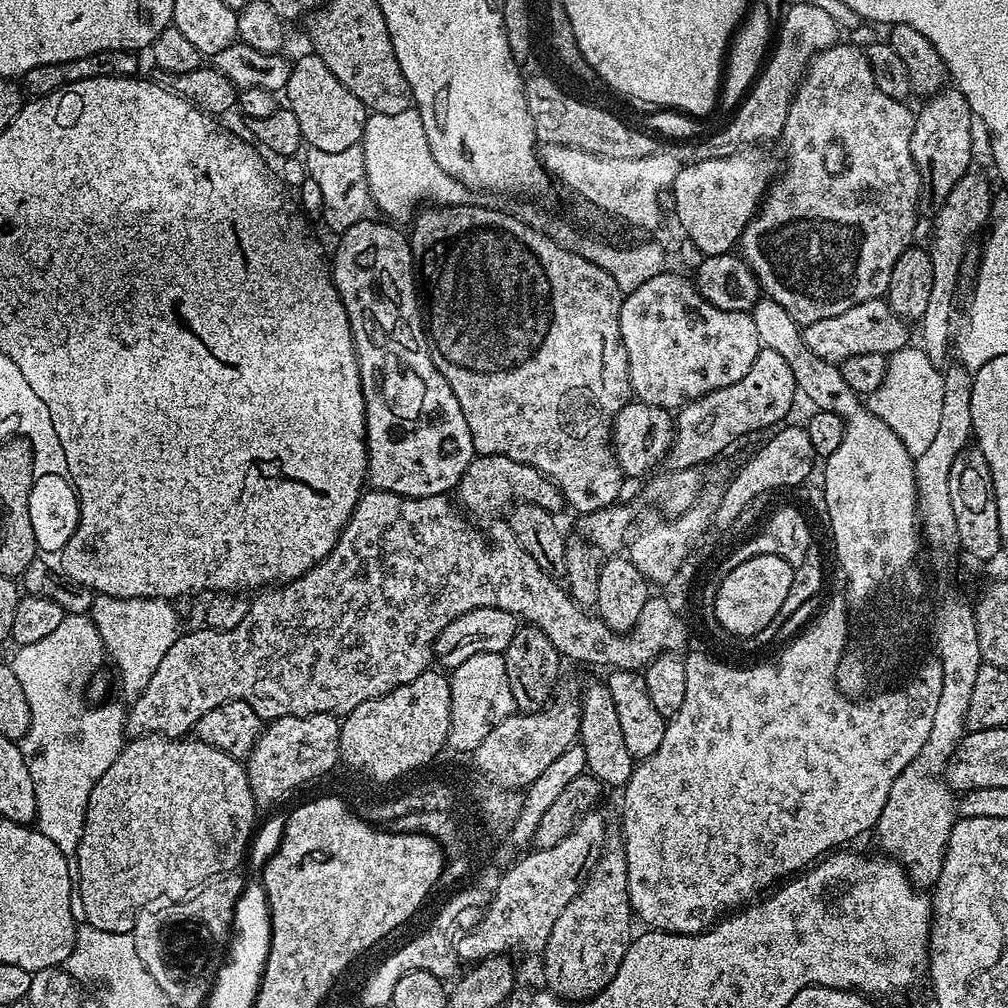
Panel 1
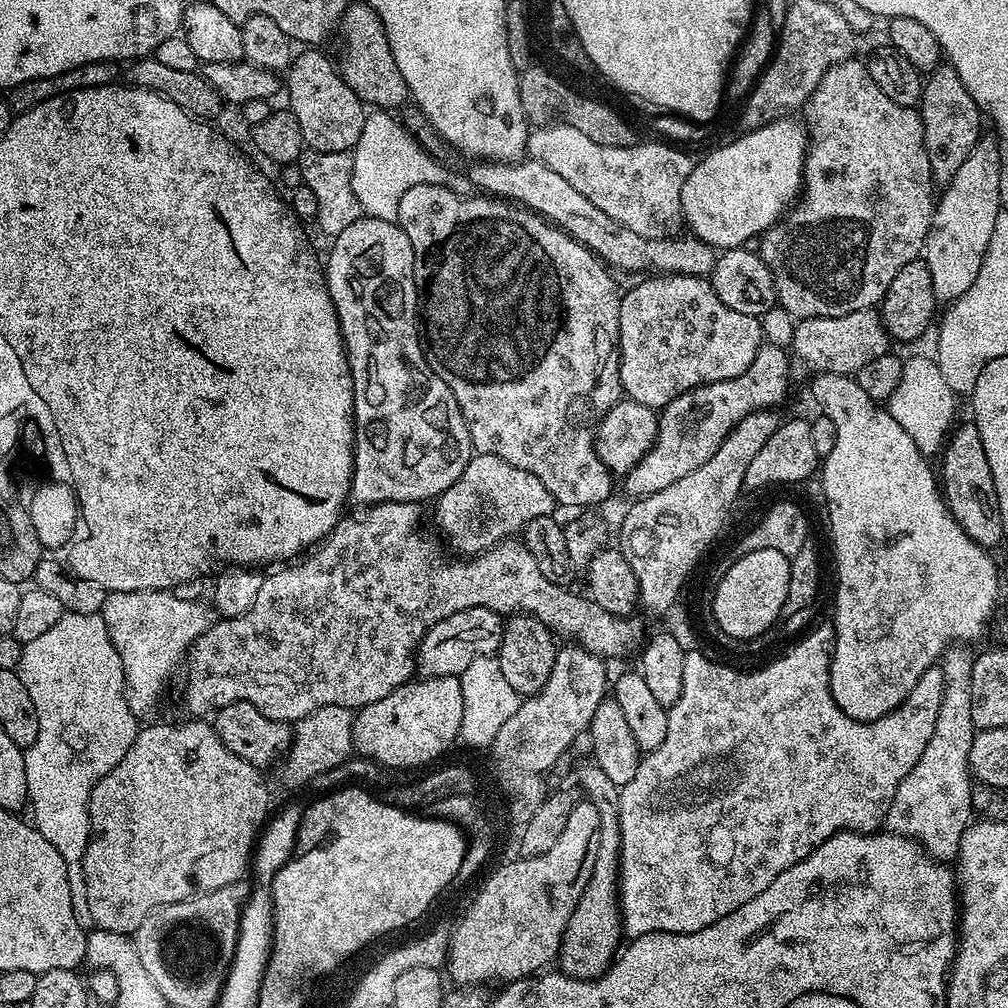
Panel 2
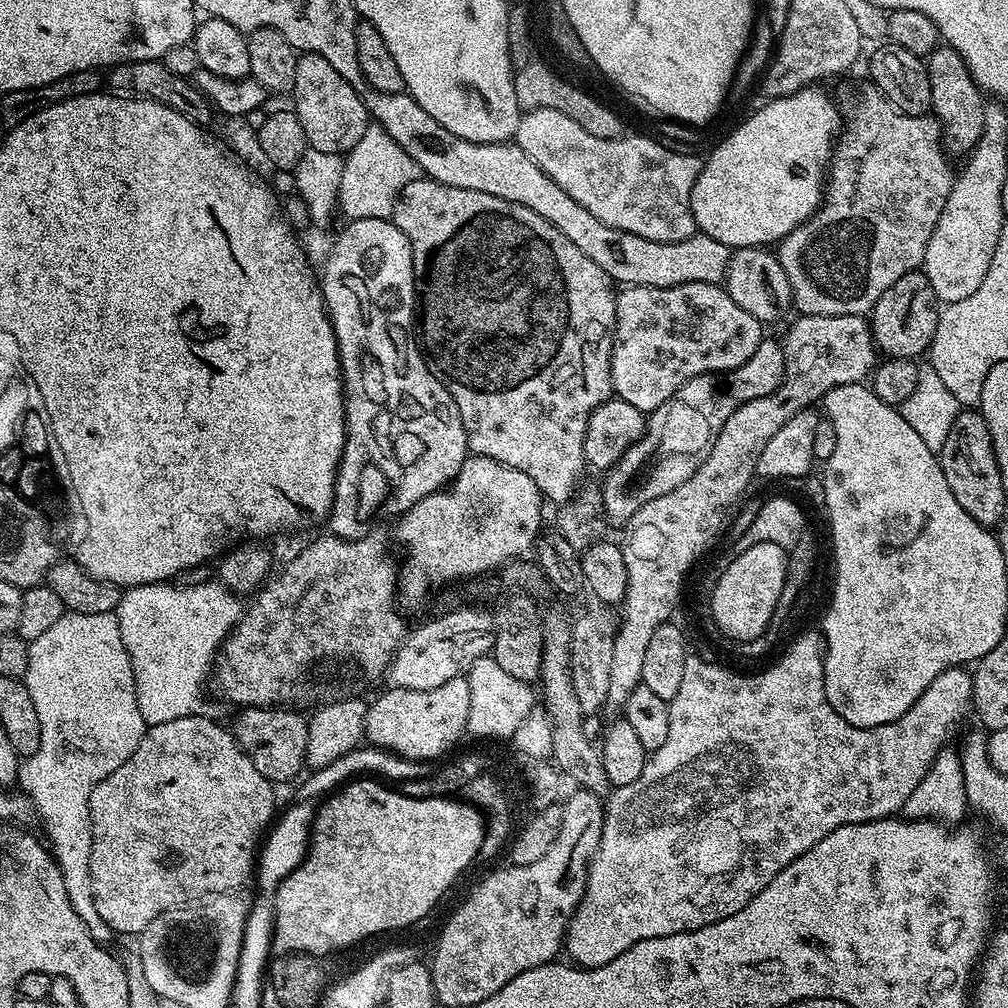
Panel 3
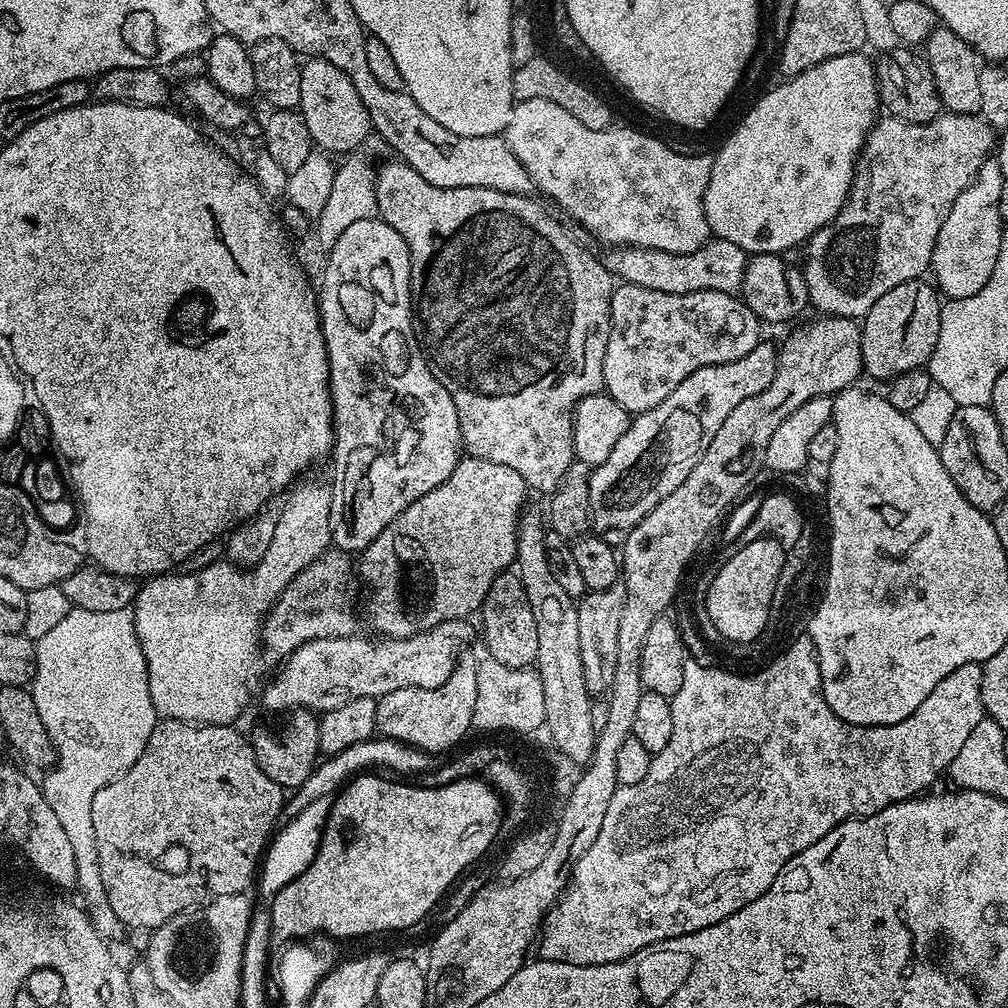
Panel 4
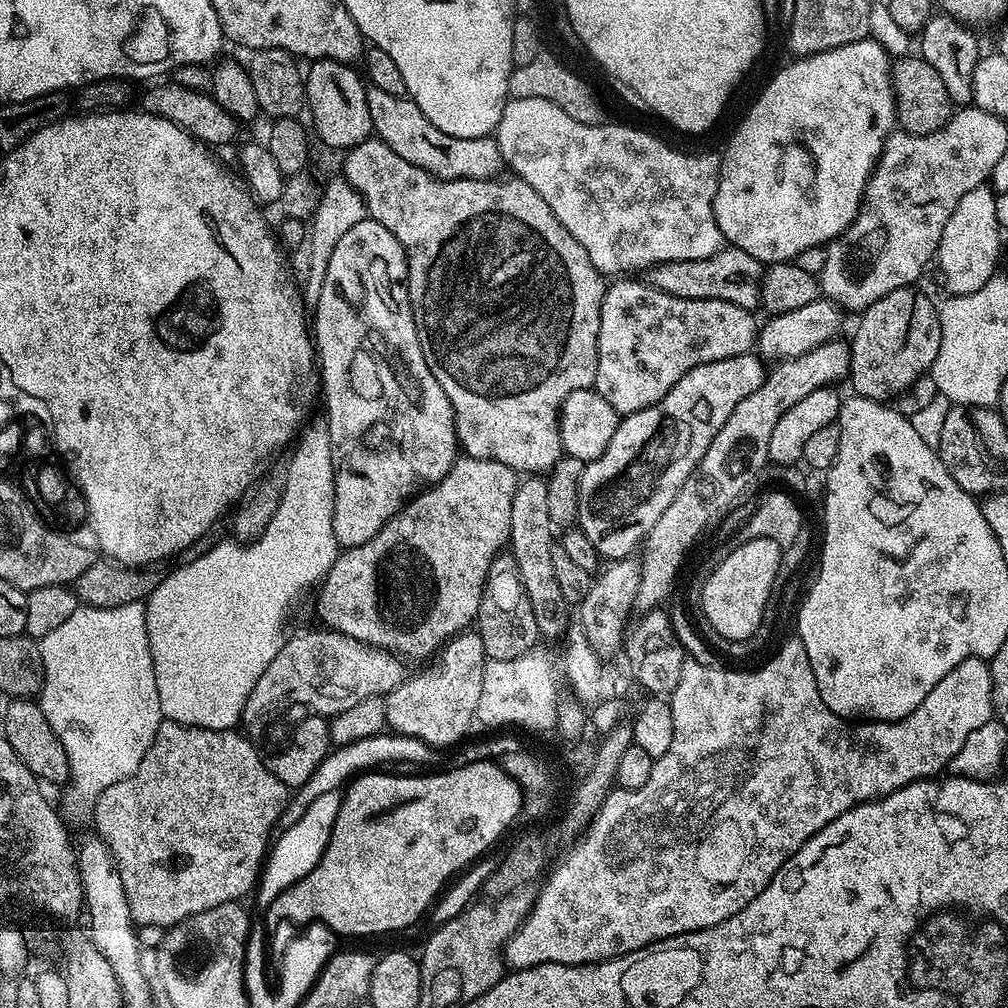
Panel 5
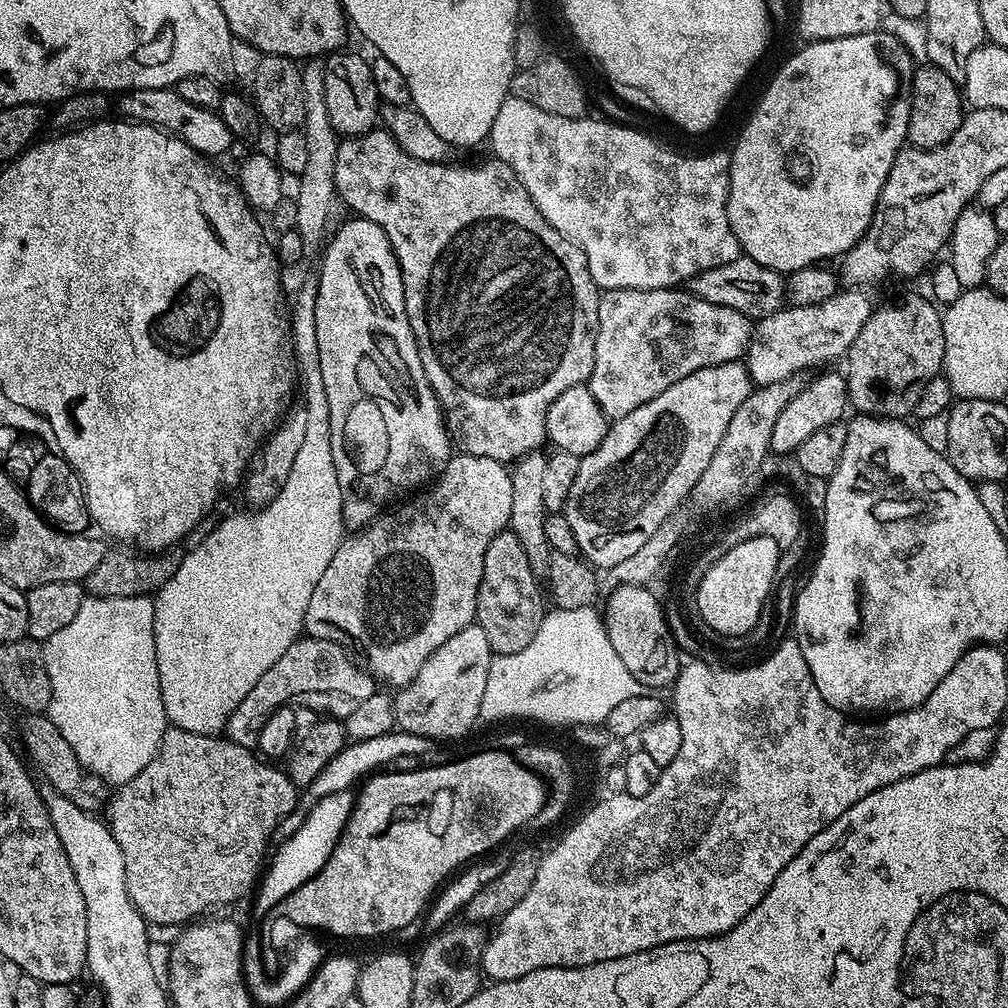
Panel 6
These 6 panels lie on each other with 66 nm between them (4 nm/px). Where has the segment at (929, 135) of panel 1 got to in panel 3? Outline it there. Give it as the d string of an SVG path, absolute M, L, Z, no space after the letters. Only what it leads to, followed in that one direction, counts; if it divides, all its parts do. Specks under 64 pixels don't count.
M937 46L926 57L928 77L930 78L930 112L940 122L942 143L953 157L963 157L971 152L982 134L984 121L985 93L974 82L964 59L958 50L947 46Z

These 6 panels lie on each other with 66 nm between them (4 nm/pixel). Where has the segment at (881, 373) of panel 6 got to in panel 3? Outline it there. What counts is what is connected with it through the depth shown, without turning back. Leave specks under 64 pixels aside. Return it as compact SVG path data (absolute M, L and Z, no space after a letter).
M923 271L902 274L902 278L898 278L898 282L894 282L894 286L890 286L890 290L886 290L886 294L882 294L882 298L878 298L872 307L872 341L885 357L894 360L920 358L923 352L925 355L931 349L940 313L934 286L930 286Z

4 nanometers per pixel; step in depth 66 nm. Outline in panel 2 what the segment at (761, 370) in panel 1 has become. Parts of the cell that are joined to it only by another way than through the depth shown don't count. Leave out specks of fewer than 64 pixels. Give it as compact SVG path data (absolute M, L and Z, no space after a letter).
M765 342L761 344L758 354L754 354L754 362L750 362L748 369L738 374L738 378L726 378L722 382L703 384L671 400L659 413L660 425L654 446L629 470L627 476L623 477L624 492L632 496L628 498L658 494L658 490L666 490L666 486L678 482L678 478L694 474L694 470L698 470L698 466L702 466L702 462L706 462L706 458L710 458L714 450L722 446L726 434L730 434L730 430L738 426L742 418L755 412L775 409L777 407L775 404L782 403L784 395L788 392L788 360L790 364L790 356L785 349L779 348L777 344Z

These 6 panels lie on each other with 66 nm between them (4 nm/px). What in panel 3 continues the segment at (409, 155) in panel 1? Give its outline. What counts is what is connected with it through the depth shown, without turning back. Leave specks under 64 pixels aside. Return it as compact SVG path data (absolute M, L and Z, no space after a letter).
M369 123L357 145L345 155L337 207L341 215L343 212L344 218L351 221L362 218L391 219L401 190L419 176L417 164L398 142L376 123Z

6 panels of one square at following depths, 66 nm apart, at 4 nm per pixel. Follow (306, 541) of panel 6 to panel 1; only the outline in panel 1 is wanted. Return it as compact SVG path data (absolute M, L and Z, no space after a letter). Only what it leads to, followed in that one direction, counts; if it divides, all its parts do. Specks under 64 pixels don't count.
M93 595L90 615L104 643L105 653L120 671L120 688L124 691L125 701L138 699L142 690L146 690L146 684L154 678L162 658L182 634L180 616L172 607L167 600L155 600L149 596L118 598Z

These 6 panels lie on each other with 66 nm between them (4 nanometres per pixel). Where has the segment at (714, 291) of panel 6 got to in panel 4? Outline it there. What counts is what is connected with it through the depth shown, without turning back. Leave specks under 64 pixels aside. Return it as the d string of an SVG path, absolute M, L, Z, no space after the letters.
M719 238L709 239L698 250L688 254L670 254L666 250L649 248L613 247L605 251L602 259L606 270L617 281L646 286L646 290L662 290L662 294L690 294L698 290L718 290L719 292L739 293L744 286L744 271L750 259L734 242Z

